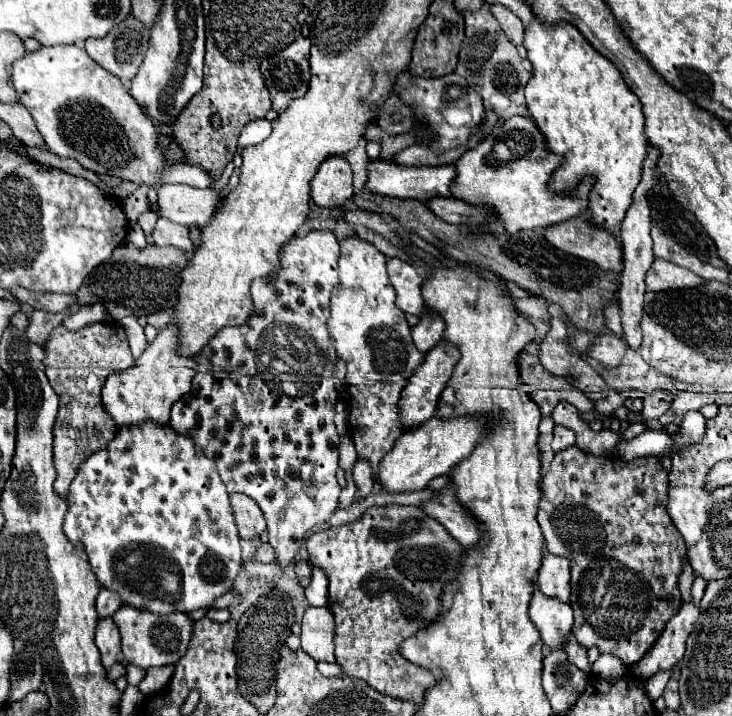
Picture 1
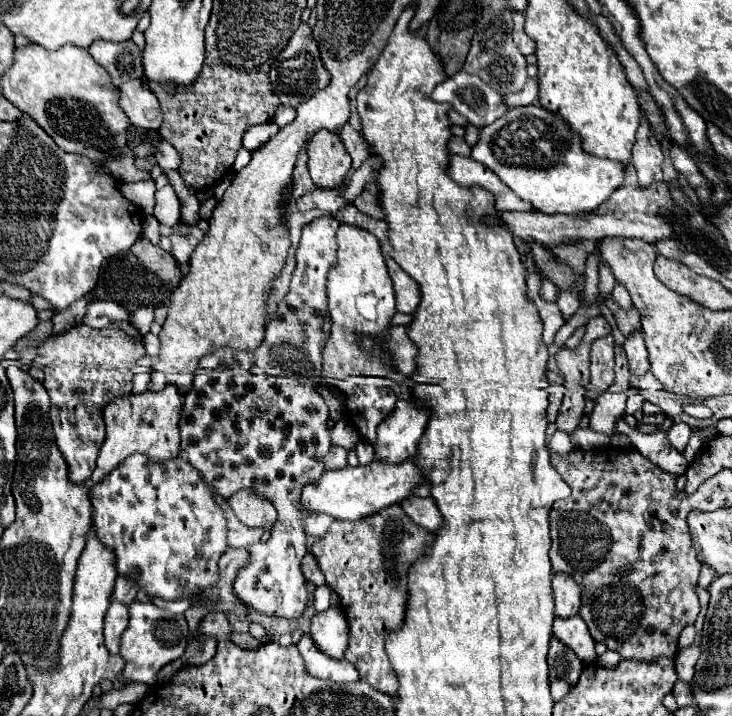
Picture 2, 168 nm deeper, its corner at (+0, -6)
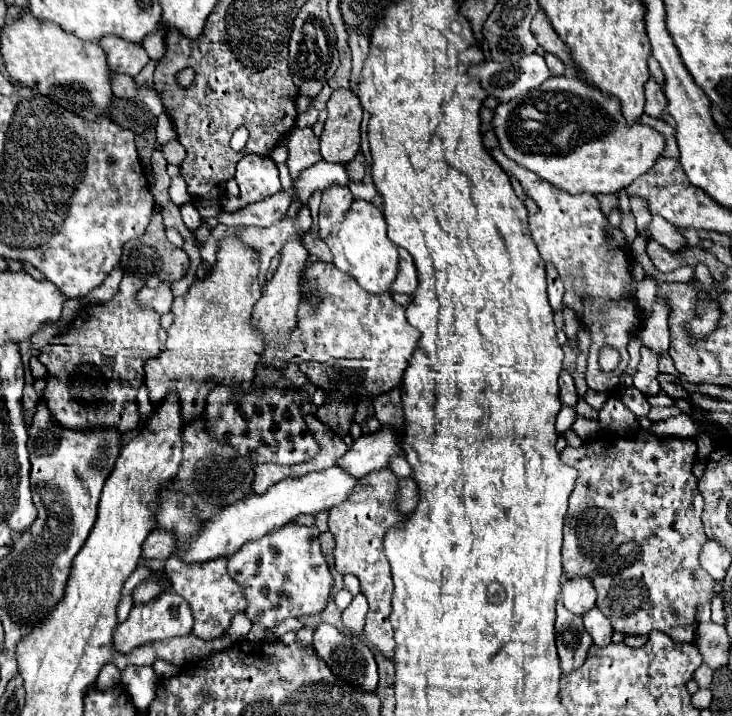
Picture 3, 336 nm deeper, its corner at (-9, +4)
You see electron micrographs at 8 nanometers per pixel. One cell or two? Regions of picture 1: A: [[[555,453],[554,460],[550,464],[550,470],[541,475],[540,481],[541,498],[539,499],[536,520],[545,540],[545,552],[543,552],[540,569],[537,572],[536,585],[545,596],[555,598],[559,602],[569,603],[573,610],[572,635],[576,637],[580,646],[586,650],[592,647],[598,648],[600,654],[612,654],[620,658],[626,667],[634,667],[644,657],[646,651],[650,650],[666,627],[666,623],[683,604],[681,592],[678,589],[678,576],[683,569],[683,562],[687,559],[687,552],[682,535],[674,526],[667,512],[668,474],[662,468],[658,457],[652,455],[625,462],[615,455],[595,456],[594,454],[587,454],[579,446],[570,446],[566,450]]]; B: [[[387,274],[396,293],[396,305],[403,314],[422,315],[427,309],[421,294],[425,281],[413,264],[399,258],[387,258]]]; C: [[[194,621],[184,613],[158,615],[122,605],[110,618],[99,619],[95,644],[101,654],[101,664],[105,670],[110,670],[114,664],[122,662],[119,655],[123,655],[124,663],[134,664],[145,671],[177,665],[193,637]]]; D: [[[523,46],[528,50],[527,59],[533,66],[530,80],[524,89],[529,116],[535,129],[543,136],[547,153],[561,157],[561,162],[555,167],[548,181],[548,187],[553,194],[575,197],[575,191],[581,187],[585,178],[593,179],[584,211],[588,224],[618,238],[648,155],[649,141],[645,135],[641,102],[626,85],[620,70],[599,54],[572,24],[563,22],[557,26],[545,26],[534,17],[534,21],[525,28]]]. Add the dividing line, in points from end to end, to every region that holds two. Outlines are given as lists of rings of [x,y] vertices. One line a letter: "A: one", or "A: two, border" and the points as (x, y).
A: two, border (545, 551), (561, 555), (568, 561), (570, 575), (569, 602)
B: one
C: two, border (111, 616), (111, 620), (120, 636), (121, 654)
D: one

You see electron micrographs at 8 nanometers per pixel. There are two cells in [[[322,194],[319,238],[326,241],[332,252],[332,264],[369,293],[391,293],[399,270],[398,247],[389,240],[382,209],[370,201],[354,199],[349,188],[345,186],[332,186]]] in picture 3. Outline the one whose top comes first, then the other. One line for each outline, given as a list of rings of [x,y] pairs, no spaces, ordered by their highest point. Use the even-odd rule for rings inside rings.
[[[332,186],[322,194],[319,208],[319,238],[327,241],[332,230],[343,221],[343,216],[351,208],[354,196],[345,186]]]
[[[354,199],[338,226],[327,237],[327,246],[332,252],[336,268],[349,277],[363,290],[372,294],[391,293],[399,270],[398,247],[389,240],[387,223],[382,209],[370,201]]]

